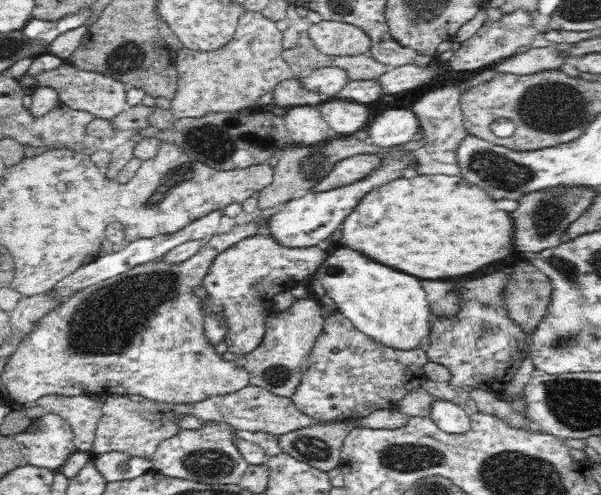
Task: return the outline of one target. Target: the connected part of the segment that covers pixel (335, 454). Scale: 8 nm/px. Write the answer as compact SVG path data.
M313 423L277 436L282 452L328 472L340 467L341 449L355 423Z

